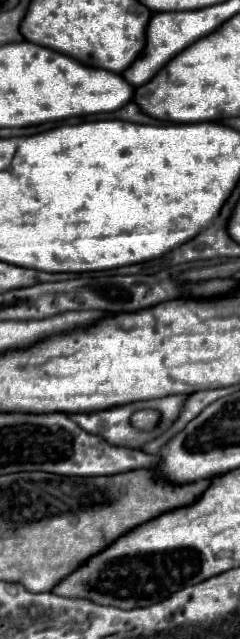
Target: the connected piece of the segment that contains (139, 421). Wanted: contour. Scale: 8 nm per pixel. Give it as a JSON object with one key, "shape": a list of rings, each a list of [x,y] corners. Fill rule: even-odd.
{"shape":[[[142,410],[132,416],[132,424],[136,428],[154,428],[156,422],[158,422],[158,412],[154,410]]]}

